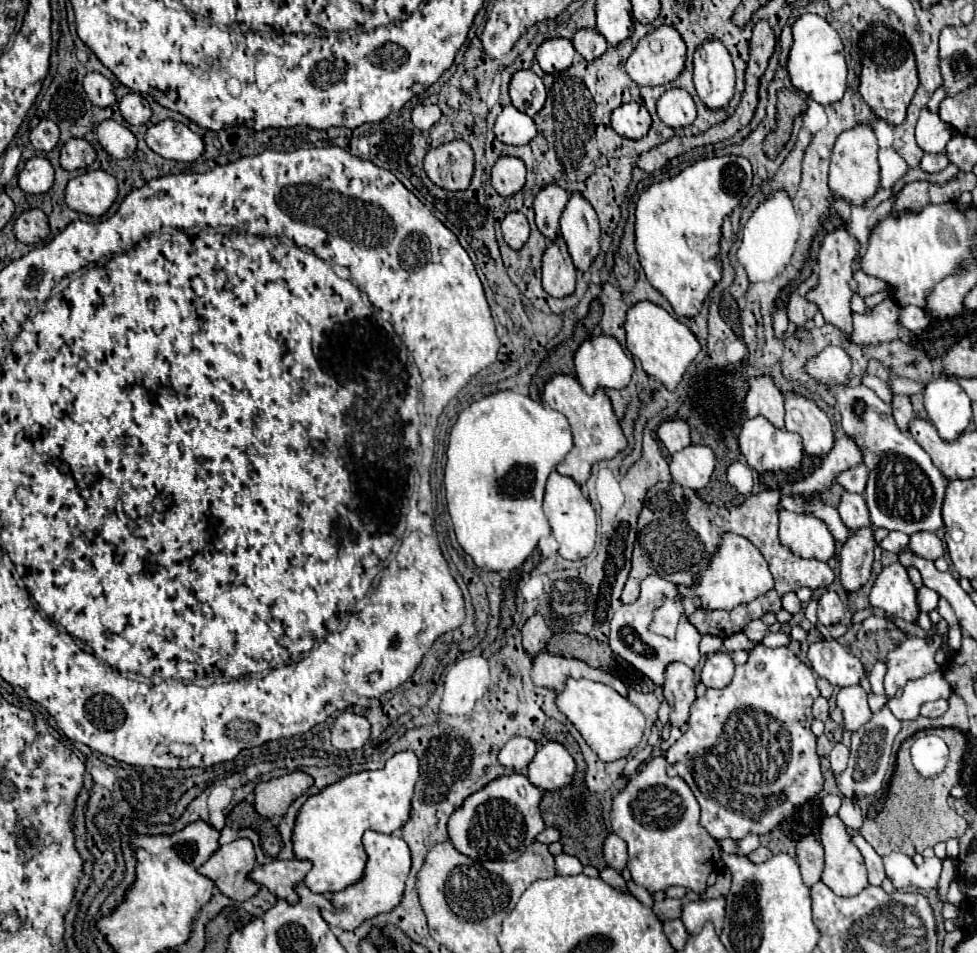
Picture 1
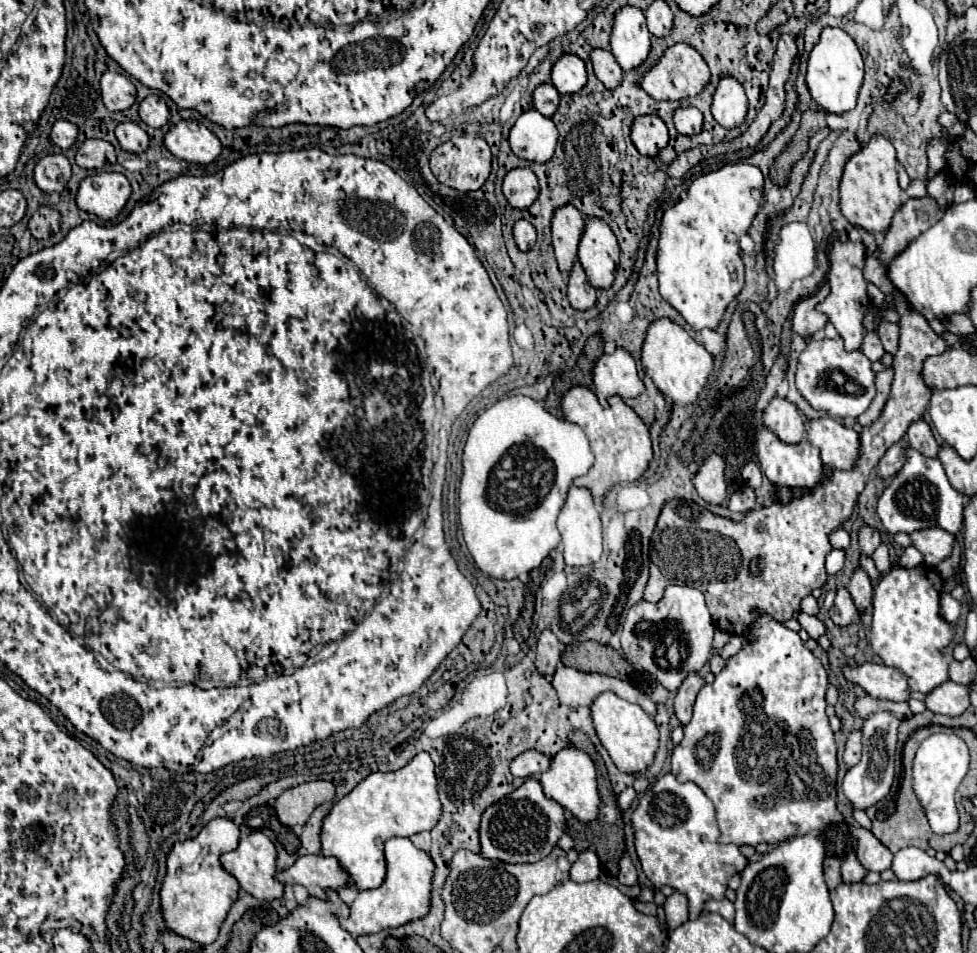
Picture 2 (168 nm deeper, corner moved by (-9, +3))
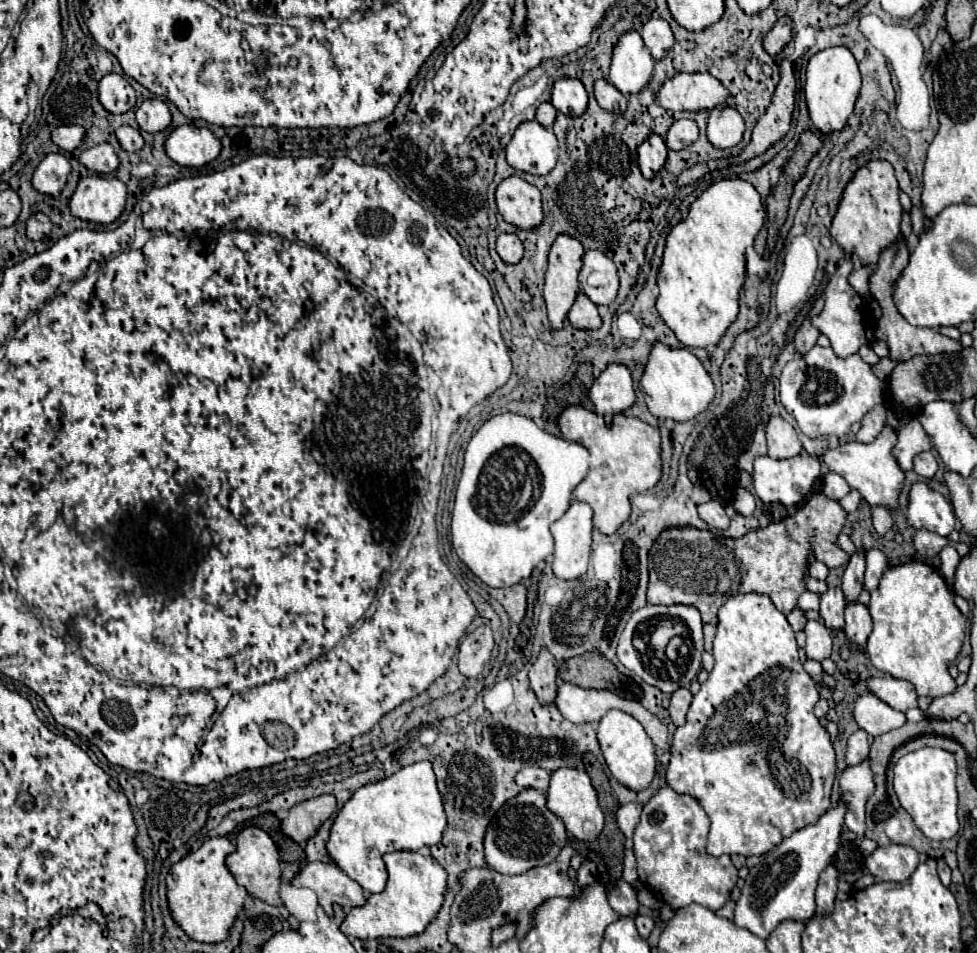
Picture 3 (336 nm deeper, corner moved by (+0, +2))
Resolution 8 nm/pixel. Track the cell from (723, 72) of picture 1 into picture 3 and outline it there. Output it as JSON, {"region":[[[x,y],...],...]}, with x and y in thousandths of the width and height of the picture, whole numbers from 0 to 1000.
{"region":[[[741,110],[741,112],[731,112],[727,116],[723,142],[731,154],[737,156],[751,154],[759,148],[759,140],[762,140],[762,127],[751,112]]]}

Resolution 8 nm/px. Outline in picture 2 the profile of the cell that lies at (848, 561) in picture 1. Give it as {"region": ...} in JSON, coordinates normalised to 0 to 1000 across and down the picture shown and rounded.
{"region":[[[883,596],[875,598],[871,611],[867,613],[867,619],[877,636],[879,642],[885,642],[889,636],[892,636],[892,627],[894,627],[894,613],[889,609],[889,604],[885,602]]]}

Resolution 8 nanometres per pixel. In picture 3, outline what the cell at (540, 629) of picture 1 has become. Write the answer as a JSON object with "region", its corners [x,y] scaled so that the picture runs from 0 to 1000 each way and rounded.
{"region":[[[555,679],[549,694],[545,696],[545,700],[540,704],[542,721],[549,727],[553,738],[567,738],[569,712],[571,712],[569,706],[571,706],[571,700],[569,700],[567,687],[559,679]]]}

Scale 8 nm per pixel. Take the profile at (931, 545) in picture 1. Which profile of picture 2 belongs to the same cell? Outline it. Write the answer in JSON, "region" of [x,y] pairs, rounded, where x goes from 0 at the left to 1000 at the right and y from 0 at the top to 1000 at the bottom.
{"region":[[[947,554],[930,560],[934,573],[945,581],[949,594],[959,594],[963,588],[971,586],[975,575],[975,560],[963,554]]]}

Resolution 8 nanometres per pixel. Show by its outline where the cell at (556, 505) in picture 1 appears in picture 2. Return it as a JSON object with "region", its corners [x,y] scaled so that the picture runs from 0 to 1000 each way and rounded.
{"region":[[[591,510],[582,512],[582,523],[572,539],[570,552],[574,558],[574,573],[580,594],[603,594],[615,586],[615,544],[603,514]]]}

